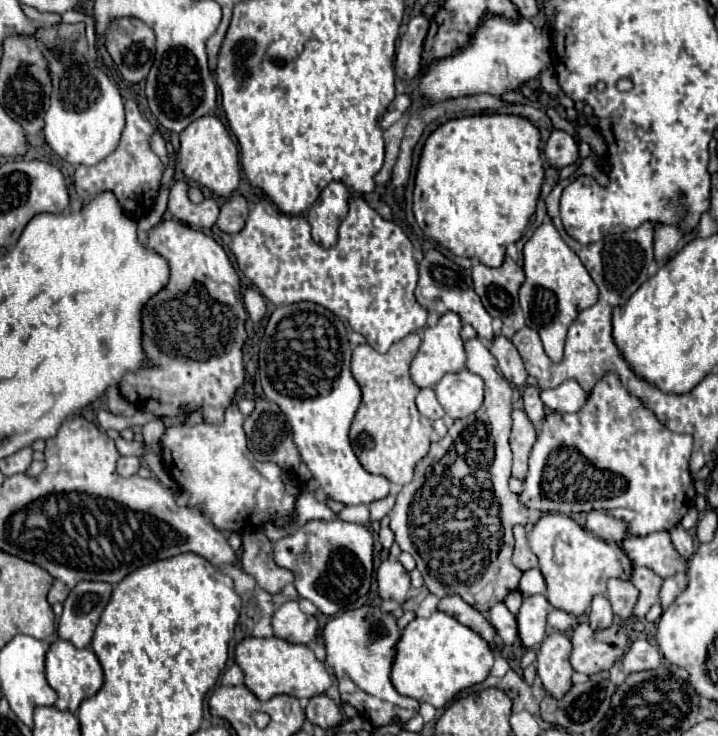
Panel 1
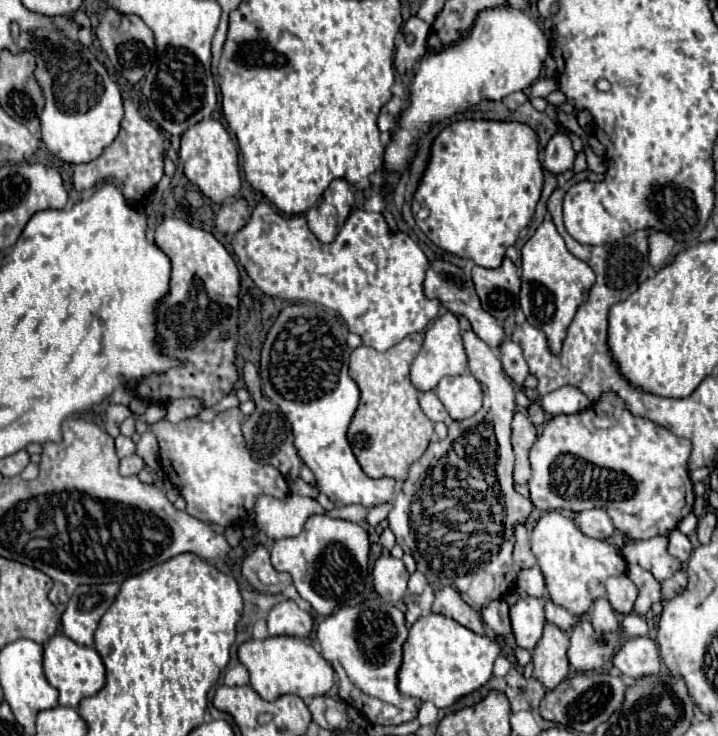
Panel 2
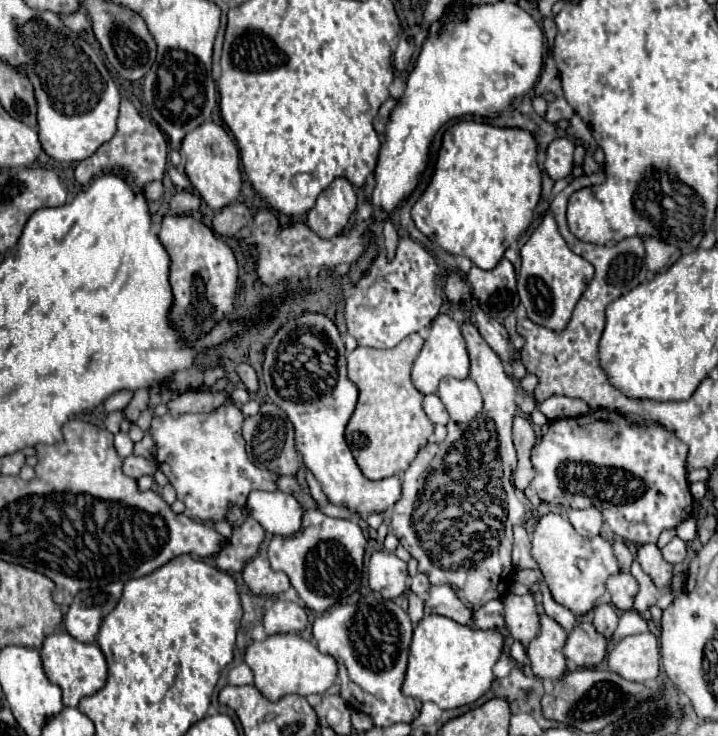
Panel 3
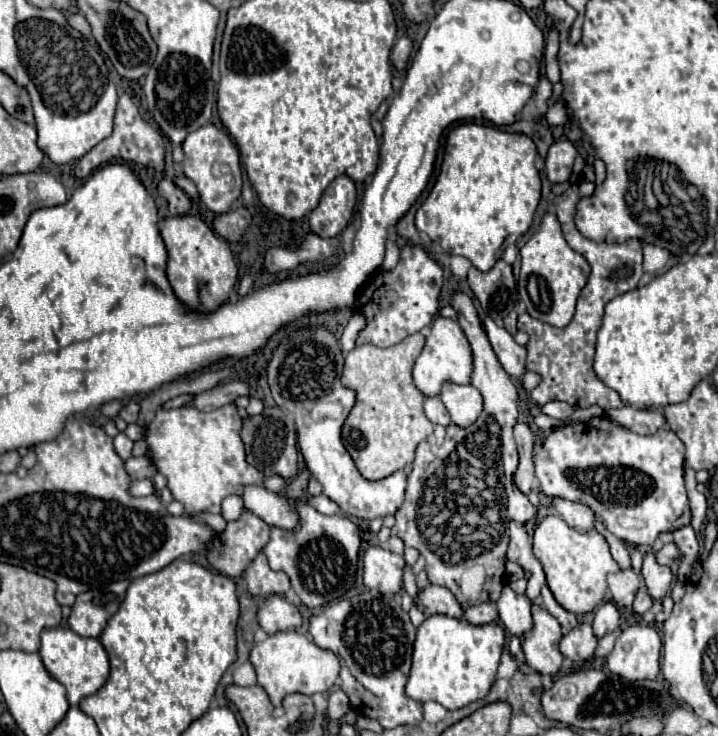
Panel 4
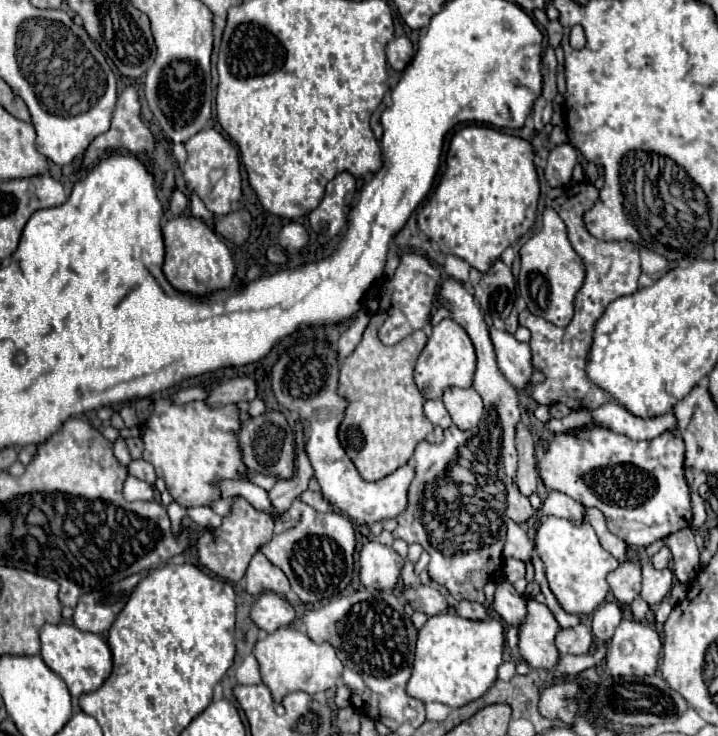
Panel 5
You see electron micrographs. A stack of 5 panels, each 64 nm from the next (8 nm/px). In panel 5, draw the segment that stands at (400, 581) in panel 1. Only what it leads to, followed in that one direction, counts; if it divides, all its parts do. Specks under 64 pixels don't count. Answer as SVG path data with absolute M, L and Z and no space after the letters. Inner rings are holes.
M366 542L360 550L360 582L366 588L392 590L398 584L404 560L380 542Z

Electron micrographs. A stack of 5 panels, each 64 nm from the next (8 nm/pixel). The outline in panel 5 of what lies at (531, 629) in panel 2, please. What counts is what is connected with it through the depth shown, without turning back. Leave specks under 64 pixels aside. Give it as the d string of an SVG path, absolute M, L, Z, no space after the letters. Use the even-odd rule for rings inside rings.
M498 582L492 608L500 614L506 624L518 626L526 618L526 596L518 594L510 582Z

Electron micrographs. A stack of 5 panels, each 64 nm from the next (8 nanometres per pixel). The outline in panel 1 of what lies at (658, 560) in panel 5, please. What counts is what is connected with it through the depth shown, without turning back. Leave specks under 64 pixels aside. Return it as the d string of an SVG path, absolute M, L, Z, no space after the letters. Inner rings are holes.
M680 524L672 528L670 536L672 536L672 546L674 546L674 550L676 550L680 556L684 556L684 558L690 558L690 556L694 554L692 536L690 536L686 530L682 530L682 526L680 526Z

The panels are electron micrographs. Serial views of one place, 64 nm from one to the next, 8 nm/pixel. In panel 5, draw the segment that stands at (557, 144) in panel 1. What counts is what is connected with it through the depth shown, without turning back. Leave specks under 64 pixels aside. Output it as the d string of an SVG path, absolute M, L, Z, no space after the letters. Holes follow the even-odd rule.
M560 144L550 150L548 156L548 166L544 170L546 182L550 188L560 188L566 186L572 180L572 170L578 162L578 152L570 144Z

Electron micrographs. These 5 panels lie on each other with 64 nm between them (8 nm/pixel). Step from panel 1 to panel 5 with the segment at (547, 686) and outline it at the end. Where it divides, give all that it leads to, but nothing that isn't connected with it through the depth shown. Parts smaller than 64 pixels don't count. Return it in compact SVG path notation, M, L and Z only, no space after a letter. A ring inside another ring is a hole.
M528 598L528 614L518 628L518 648L522 658L532 668L554 668L560 658L554 646L554 634L558 634L560 624L548 606L536 602L534 598Z

